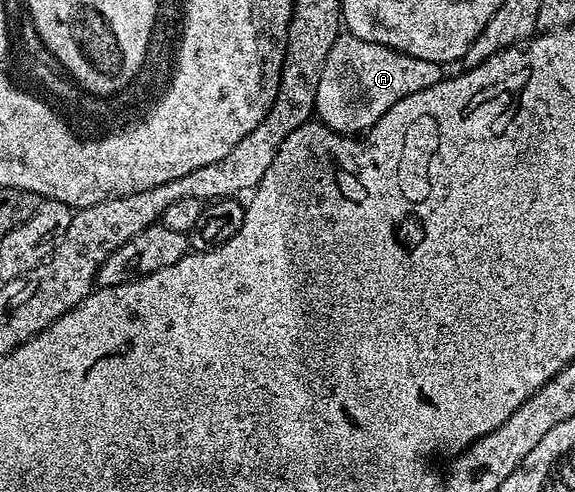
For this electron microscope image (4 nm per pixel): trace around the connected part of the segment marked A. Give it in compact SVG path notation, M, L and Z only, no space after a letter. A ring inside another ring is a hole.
M342 31L328 51L324 71L320 71L320 87L316 87L314 111L317 120L334 133L346 135L346 125L351 120L365 131L377 123L380 115L388 111L388 107L392 107L408 95L416 95L416 91L432 87L437 81L443 80L443 77L443 66L428 59L416 59L416 55L408 55L399 49L384 47L380 43L361 41L351 33ZM346 69L358 84L359 97L355 99L354 110L351 113L350 85L346 82Z

